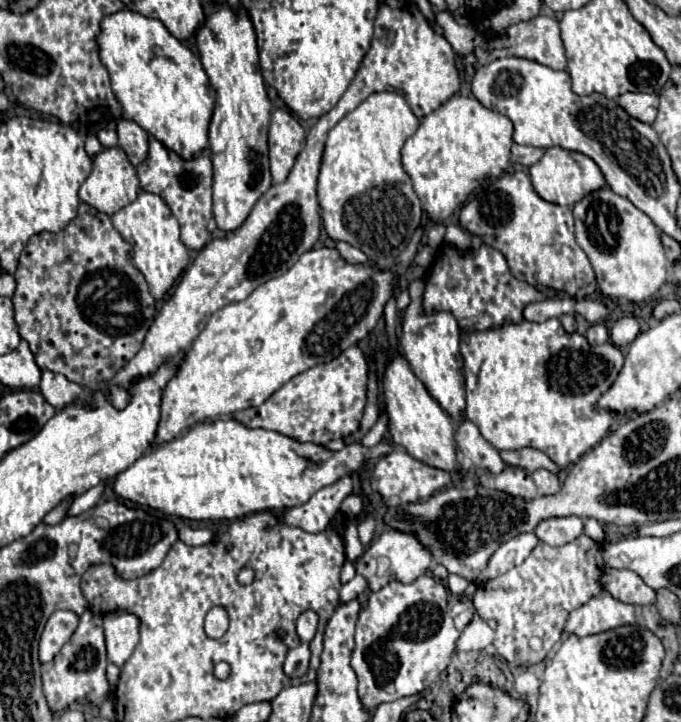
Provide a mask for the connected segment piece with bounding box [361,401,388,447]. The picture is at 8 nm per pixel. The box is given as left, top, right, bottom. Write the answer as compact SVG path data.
M383 401L380 403L380 408L383 410L383 413L379 417L377 423L370 429L361 441L361 444L365 447L373 447L381 442L382 438L388 431L388 419Z

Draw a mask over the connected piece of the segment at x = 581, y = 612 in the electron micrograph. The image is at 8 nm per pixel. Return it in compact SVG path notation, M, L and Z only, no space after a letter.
M607 593L573 611L567 619L565 631L577 637L587 637L623 625L637 625L635 605L621 603Z

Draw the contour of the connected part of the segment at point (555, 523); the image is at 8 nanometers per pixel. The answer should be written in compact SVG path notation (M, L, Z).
M579 517L545 519L535 529L535 535L549 545L565 545L575 541L583 533L583 521Z

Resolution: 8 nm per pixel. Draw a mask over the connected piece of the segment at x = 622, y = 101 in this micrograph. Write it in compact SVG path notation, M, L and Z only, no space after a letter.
M623 93L619 95L617 101L631 117L643 121L643 123L653 123L659 107L659 97L655 93Z

